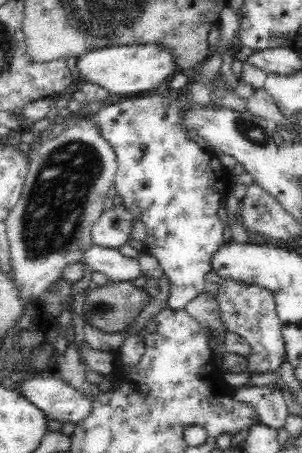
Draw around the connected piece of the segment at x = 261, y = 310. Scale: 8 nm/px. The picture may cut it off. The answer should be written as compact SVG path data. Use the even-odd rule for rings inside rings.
M227 279L223 280L215 296L227 333L244 338L252 349L247 359L248 373L278 372L285 359L285 346L272 292L259 285Z

